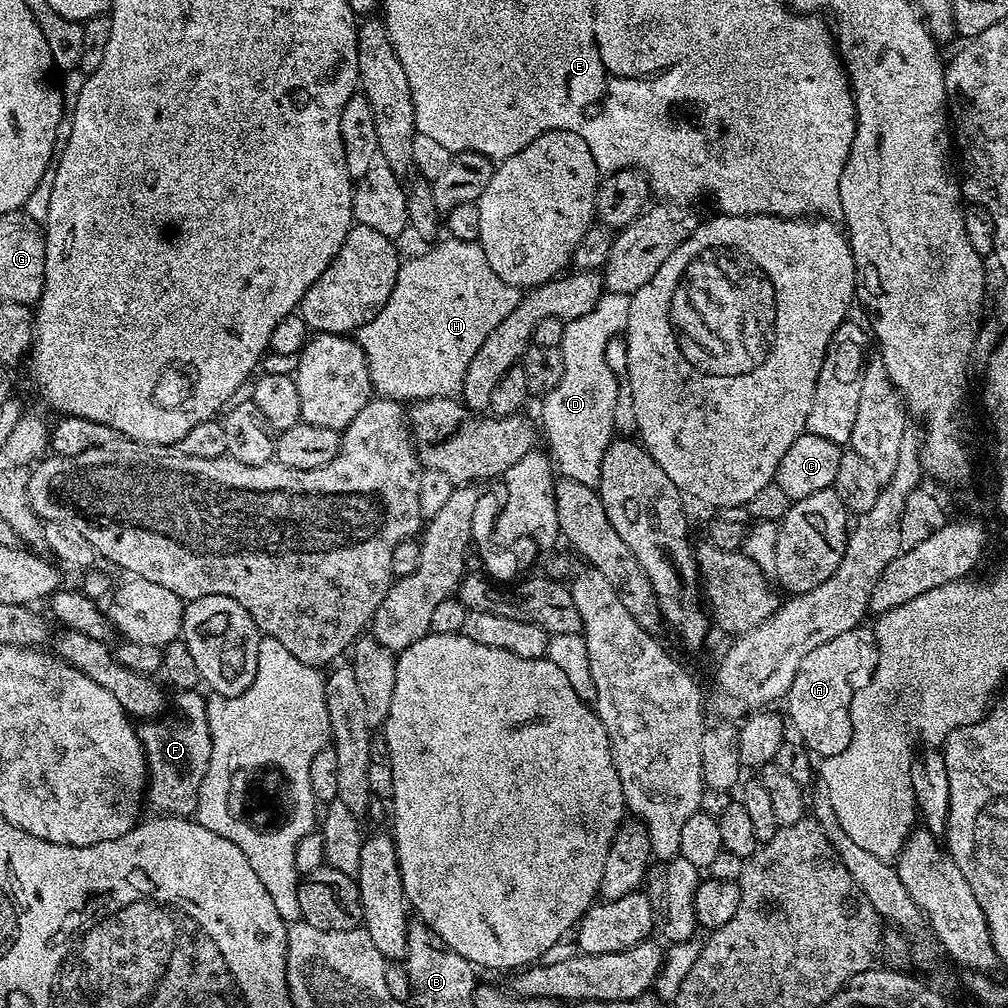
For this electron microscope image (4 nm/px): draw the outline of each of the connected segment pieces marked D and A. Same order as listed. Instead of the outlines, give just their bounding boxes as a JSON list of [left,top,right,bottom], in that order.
[[538,291,631,488],[786,626,877,758]]

